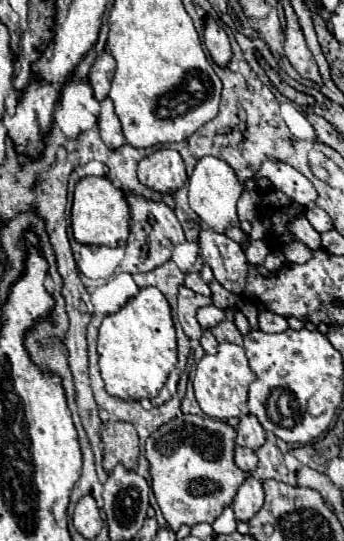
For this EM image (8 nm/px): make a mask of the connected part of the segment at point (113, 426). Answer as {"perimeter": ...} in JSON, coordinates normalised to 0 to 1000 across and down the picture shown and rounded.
{"perimeter":[[[317,774],[294,793],[299,815],[299,867],[323,874],[323,867],[352,856],[363,867],[398,863],[404,845],[404,808],[381,782],[358,782],[340,774]]]}

